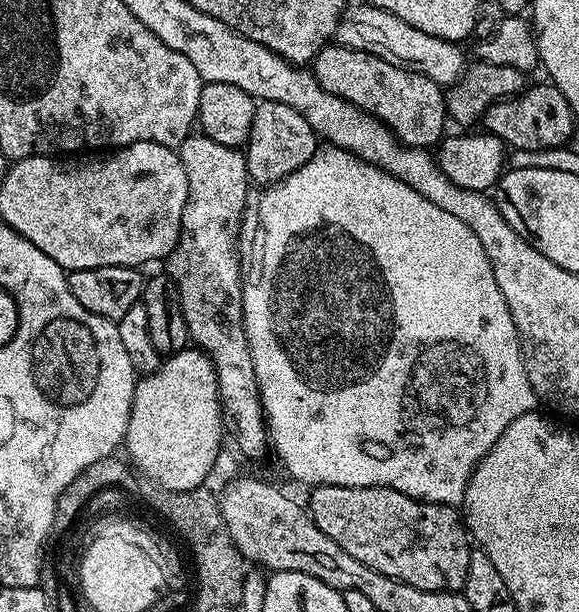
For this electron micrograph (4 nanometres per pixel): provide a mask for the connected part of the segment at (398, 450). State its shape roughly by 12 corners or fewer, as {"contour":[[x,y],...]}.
{"contour":[[321,146],[244,205],[271,450],[463,504],[536,411],[482,241]]}

